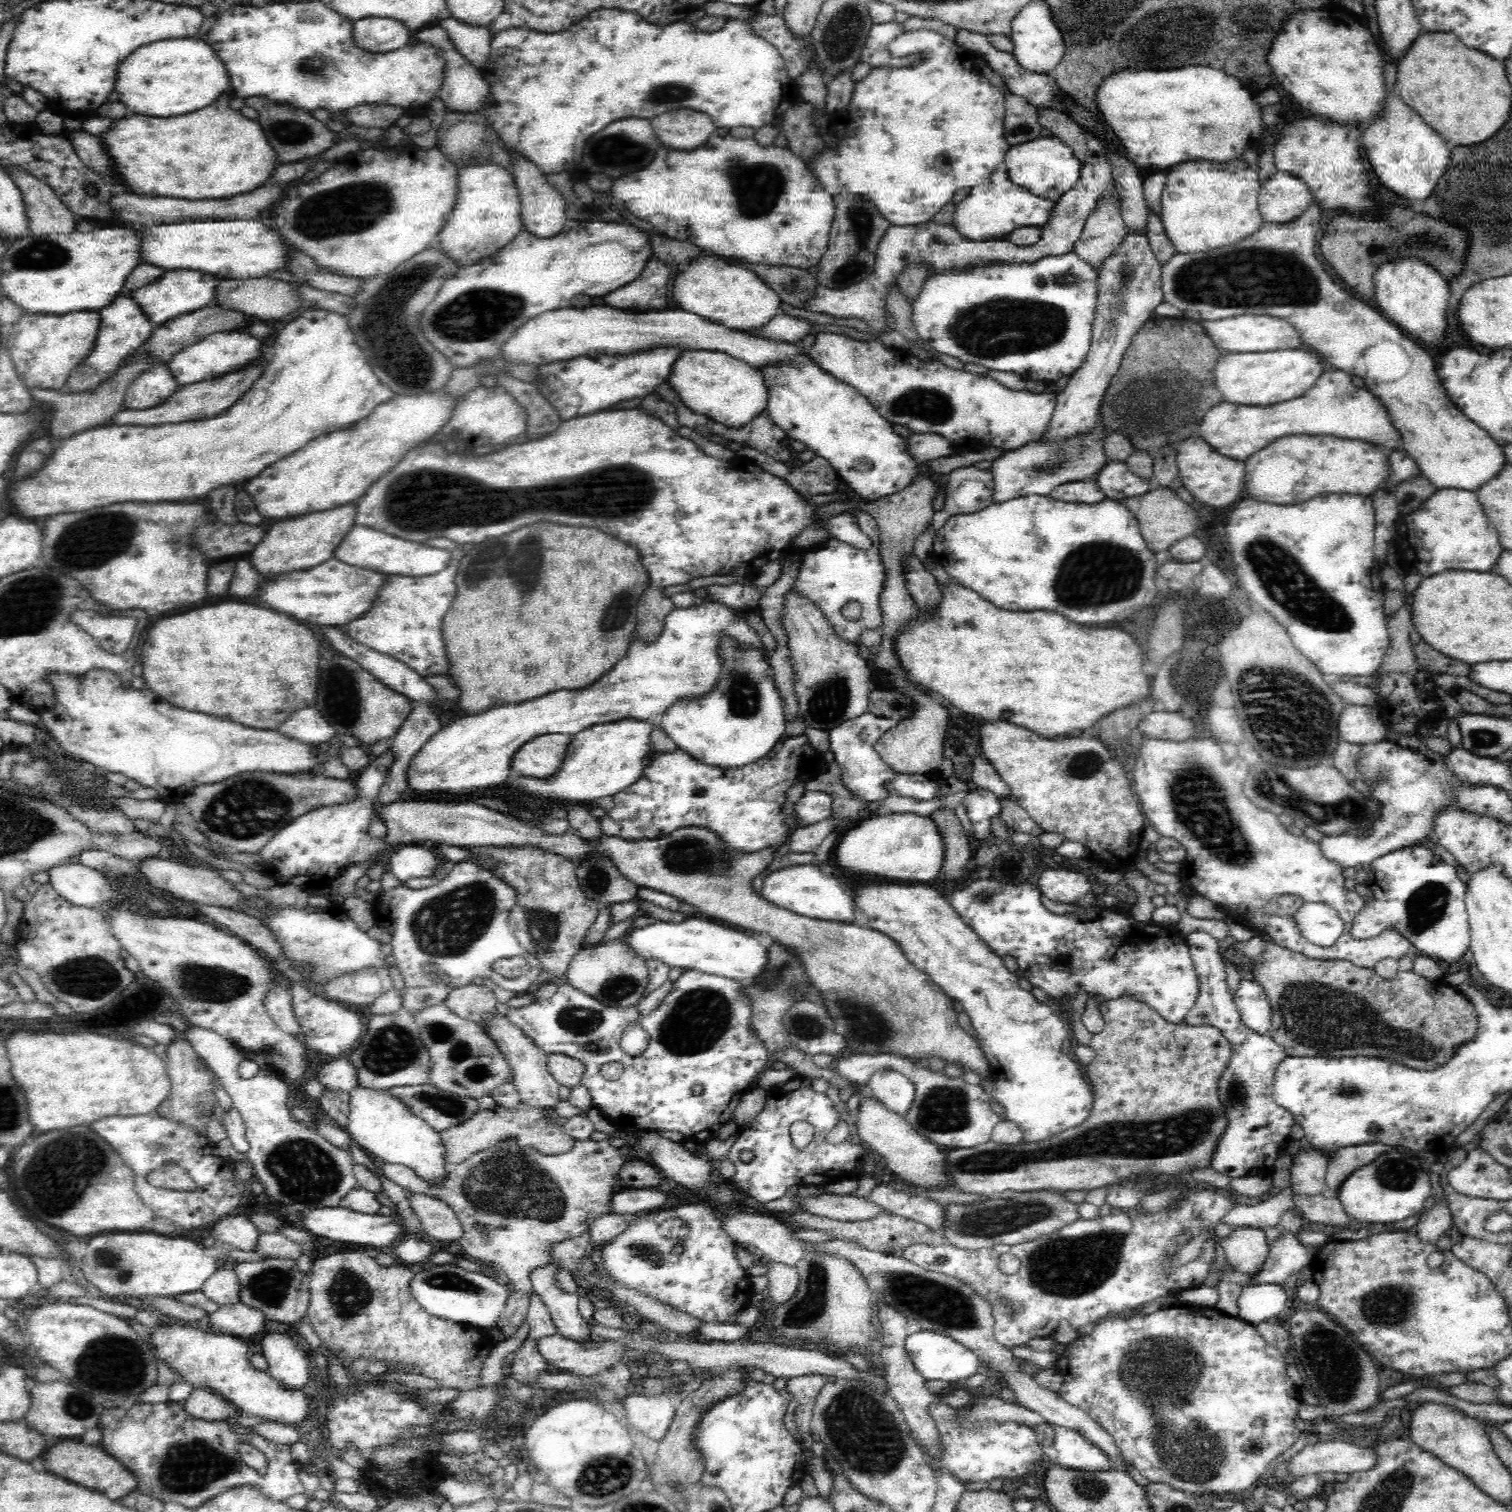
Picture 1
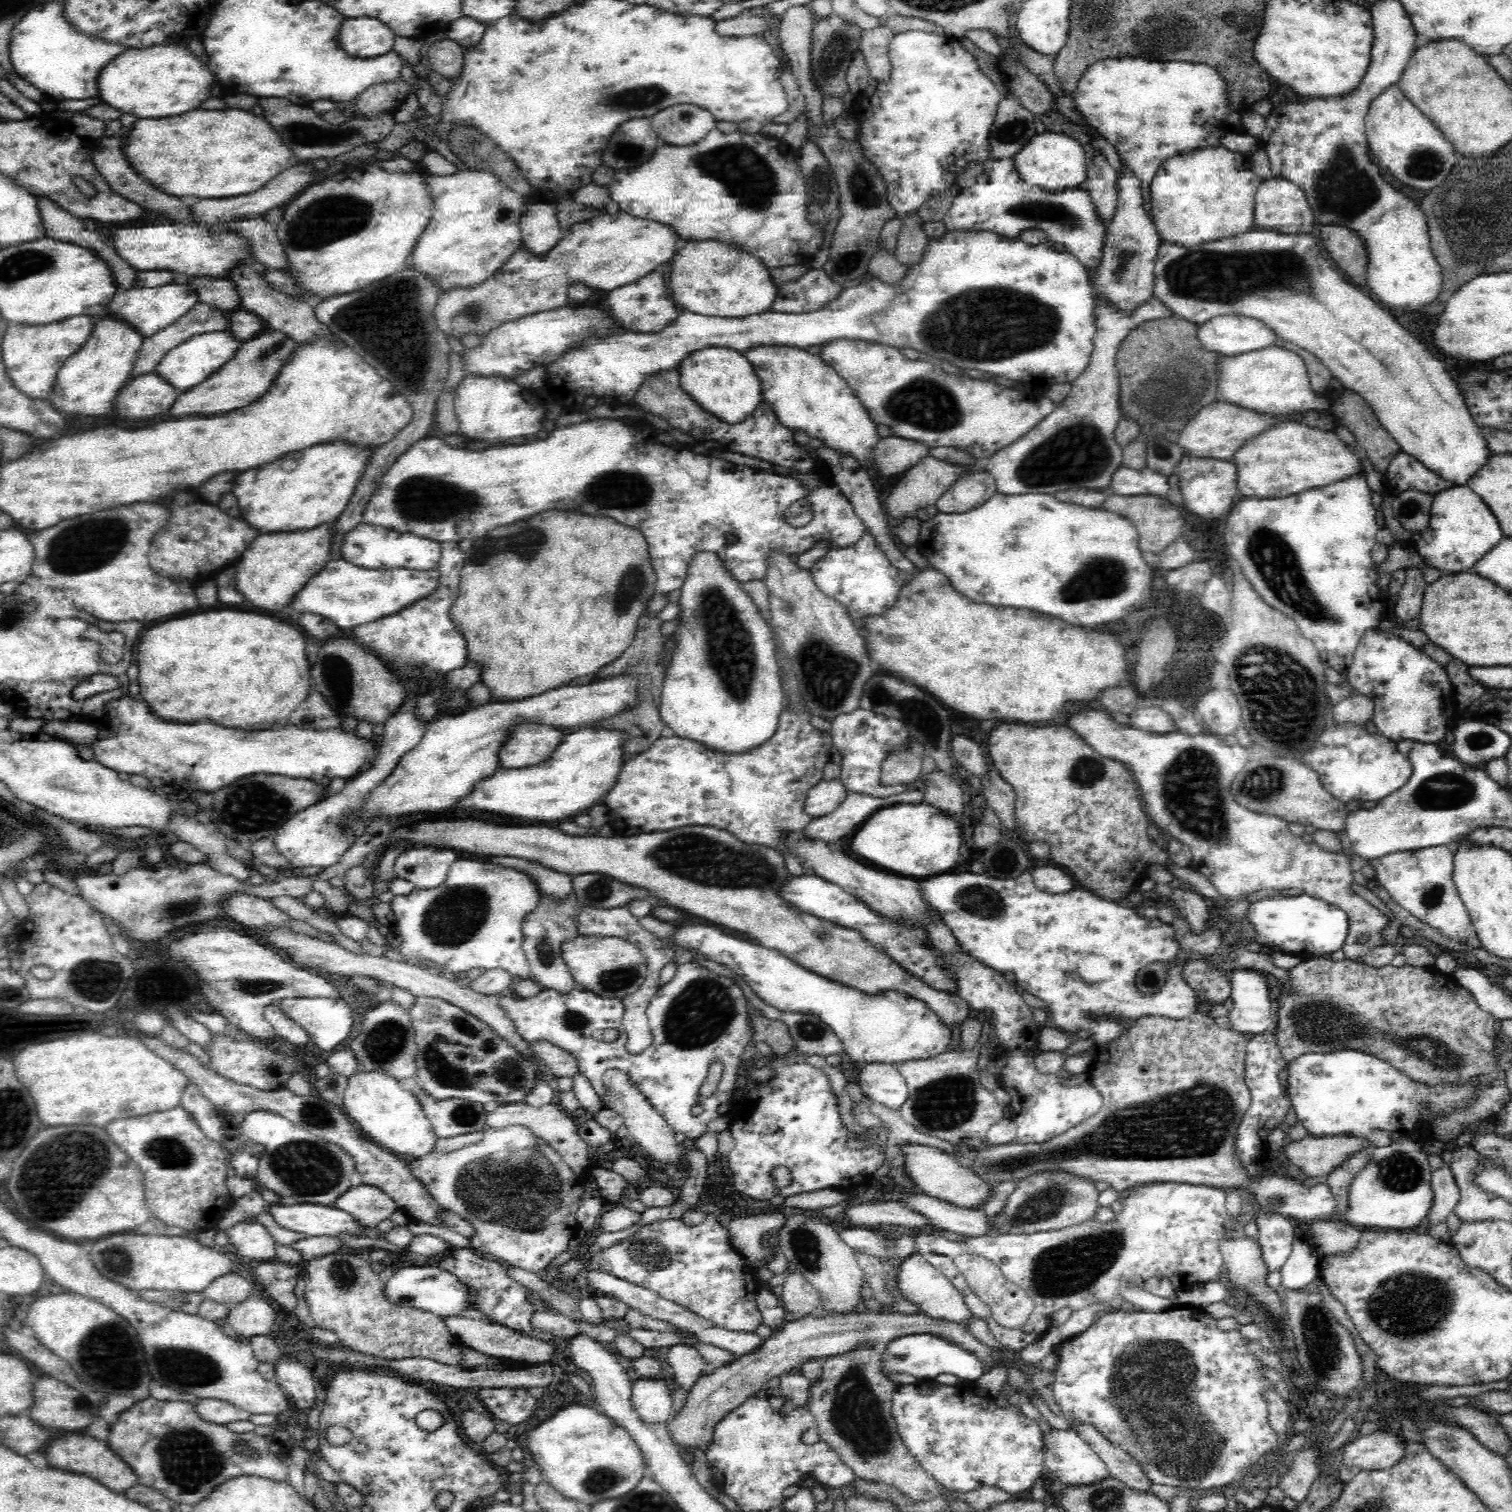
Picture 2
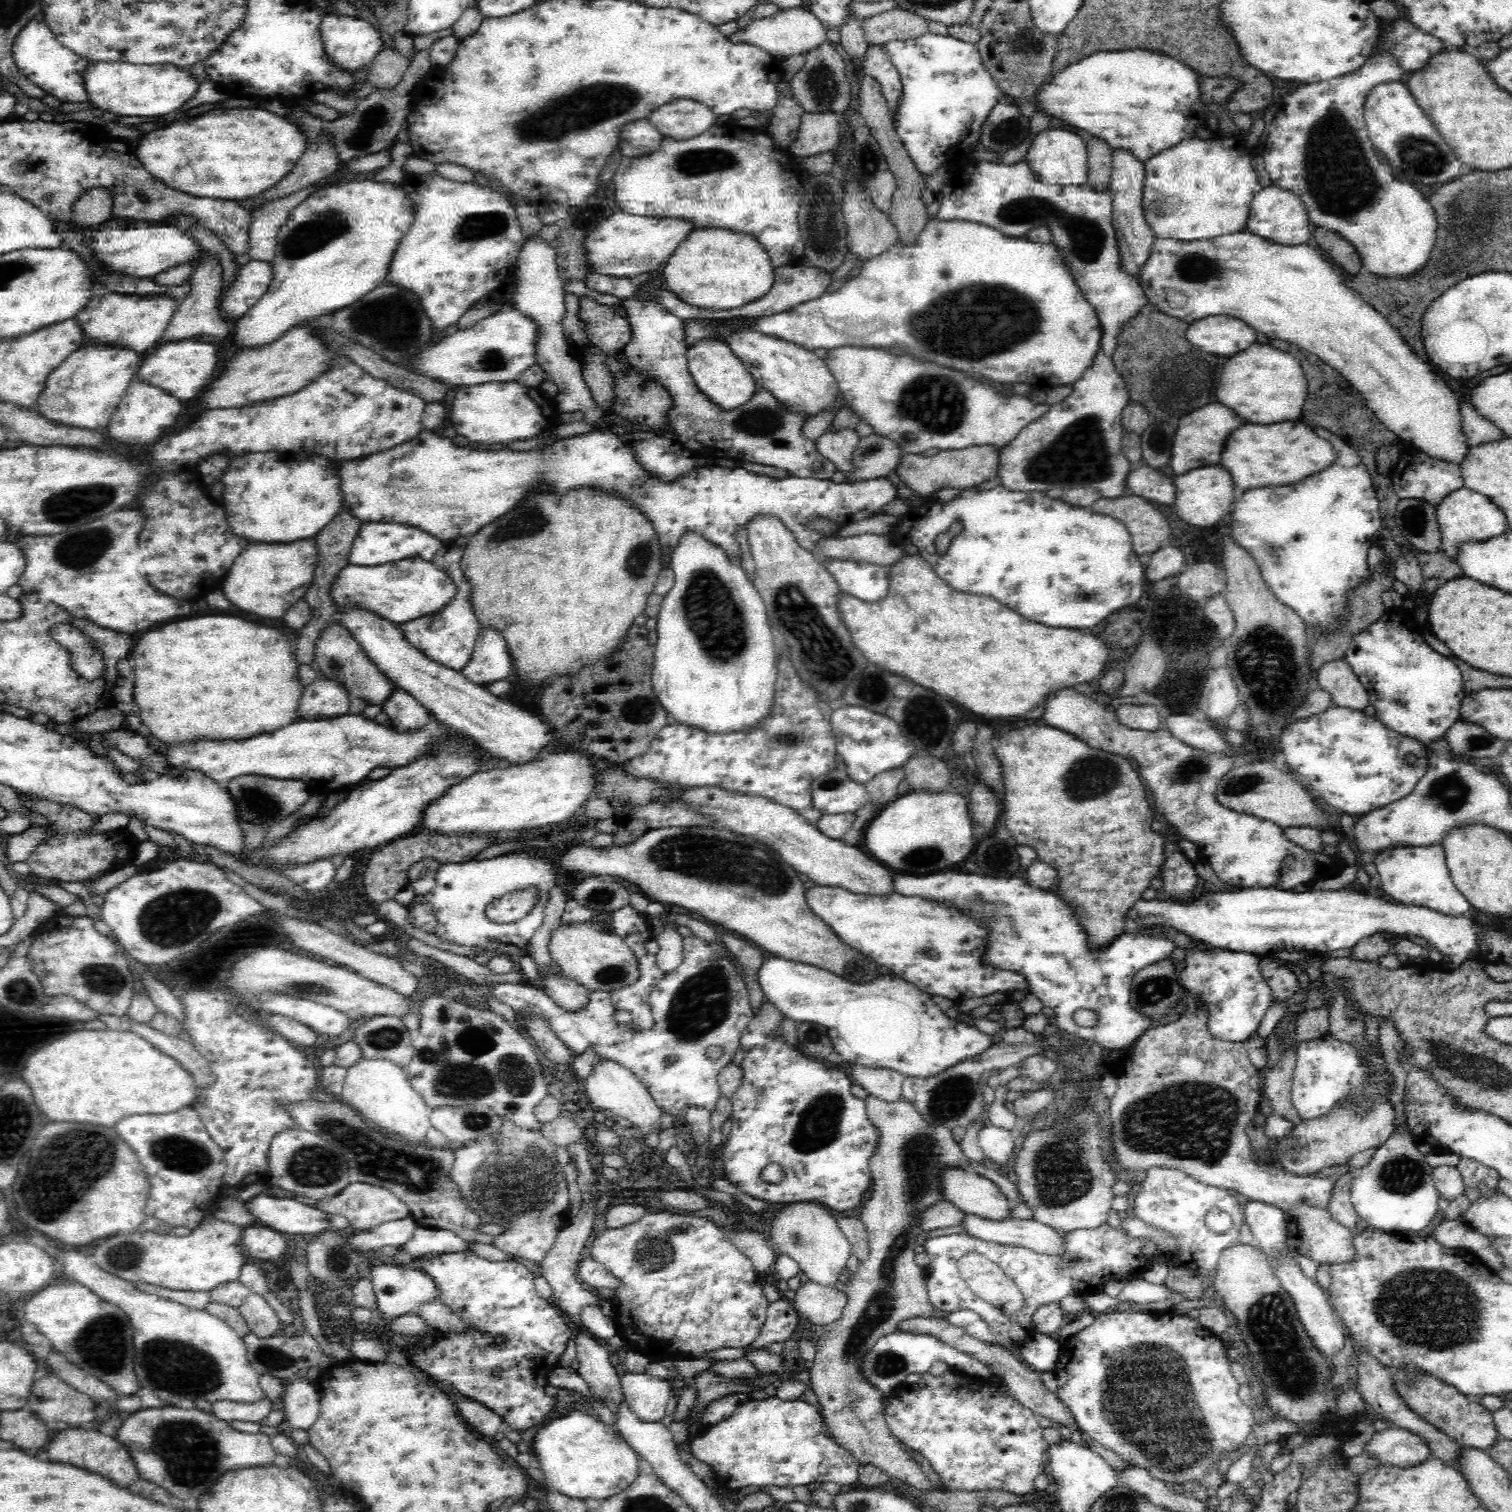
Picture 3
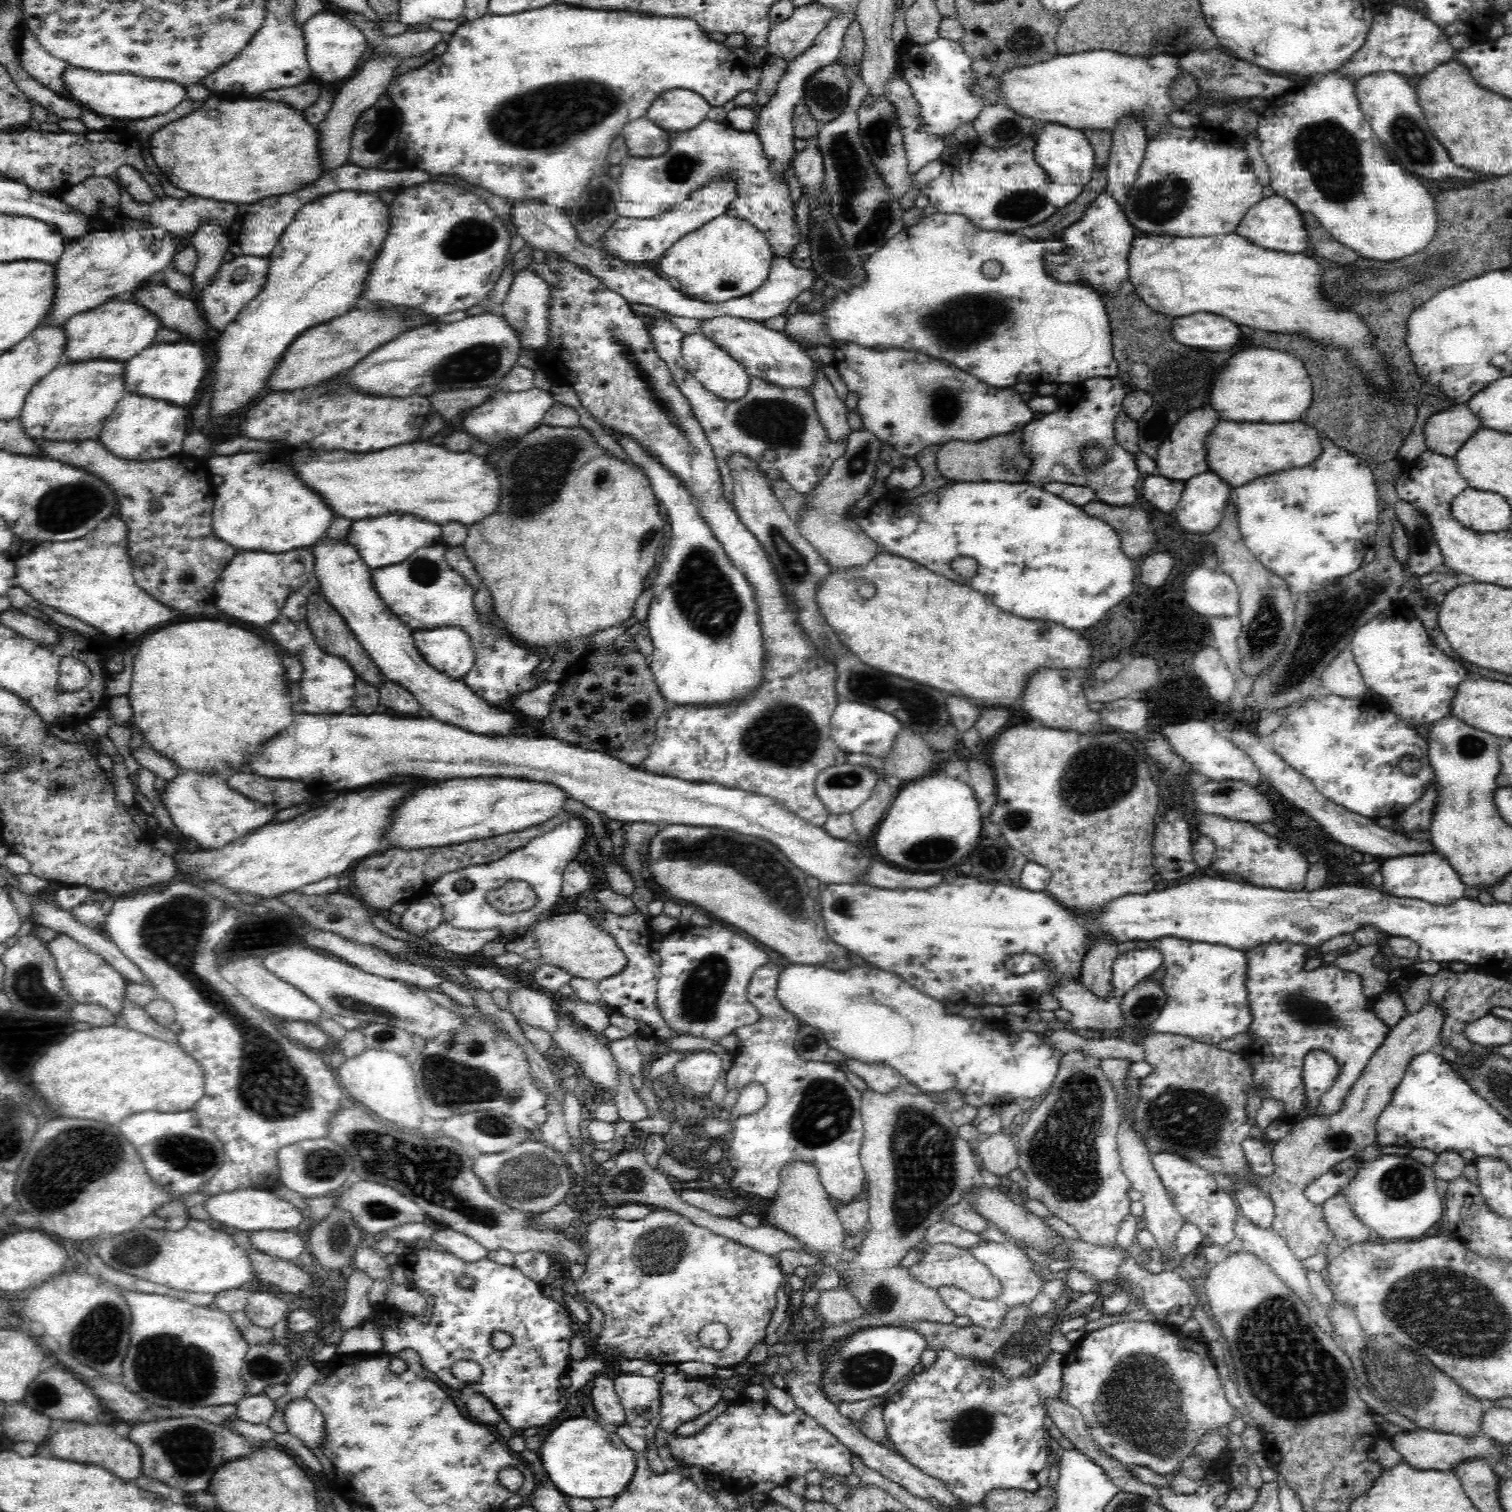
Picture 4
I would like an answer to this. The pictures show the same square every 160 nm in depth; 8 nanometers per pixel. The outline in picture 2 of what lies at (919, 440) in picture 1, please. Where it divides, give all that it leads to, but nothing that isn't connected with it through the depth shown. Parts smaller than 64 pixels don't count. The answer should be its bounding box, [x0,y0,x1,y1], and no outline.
[872,435,930,478]

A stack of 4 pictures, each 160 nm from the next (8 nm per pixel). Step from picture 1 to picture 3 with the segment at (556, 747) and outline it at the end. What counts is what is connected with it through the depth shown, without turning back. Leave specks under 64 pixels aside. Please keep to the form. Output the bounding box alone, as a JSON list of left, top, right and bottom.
[340,607,552,764]

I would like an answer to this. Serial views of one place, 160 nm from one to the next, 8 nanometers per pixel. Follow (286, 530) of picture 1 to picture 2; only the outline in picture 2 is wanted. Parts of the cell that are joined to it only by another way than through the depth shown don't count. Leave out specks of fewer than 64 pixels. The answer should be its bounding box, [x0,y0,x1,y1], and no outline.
[236,523,334,610]

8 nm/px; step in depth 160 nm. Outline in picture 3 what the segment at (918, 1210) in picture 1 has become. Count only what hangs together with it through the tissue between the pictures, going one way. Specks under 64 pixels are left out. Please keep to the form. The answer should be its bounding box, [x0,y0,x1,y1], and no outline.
[962,1214,1064,1254]

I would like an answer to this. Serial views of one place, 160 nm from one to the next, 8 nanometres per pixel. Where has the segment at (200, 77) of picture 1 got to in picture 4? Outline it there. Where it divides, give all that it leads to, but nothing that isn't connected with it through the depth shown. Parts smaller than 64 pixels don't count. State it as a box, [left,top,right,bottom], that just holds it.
[63,66,188,122]

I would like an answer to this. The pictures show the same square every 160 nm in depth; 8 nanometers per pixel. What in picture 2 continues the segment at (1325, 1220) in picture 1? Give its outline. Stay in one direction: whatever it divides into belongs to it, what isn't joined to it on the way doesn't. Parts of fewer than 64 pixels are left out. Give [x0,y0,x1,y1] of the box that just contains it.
[965,1011,1338,1222]

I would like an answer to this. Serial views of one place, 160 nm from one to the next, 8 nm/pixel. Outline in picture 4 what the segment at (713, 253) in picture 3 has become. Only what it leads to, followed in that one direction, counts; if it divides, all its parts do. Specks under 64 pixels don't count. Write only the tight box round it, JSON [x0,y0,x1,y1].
[660,214,774,303]

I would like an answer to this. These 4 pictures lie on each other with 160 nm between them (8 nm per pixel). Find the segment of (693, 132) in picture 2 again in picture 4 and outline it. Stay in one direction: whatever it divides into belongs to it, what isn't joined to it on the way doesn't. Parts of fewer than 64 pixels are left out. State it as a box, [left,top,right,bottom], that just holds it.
[647,89,710,132]

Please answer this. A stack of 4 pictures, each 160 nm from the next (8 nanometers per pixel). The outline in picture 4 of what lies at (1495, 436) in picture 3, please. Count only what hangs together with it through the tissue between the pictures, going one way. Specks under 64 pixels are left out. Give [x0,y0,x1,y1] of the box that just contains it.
[1424,406,1483,457]

